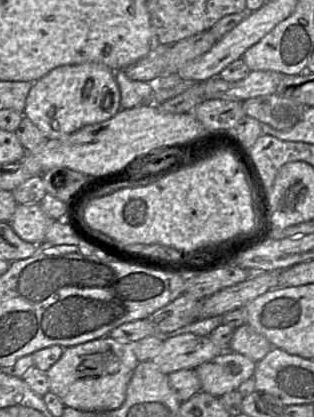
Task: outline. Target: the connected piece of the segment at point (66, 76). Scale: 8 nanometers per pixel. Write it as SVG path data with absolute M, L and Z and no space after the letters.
M102 63L63 65L32 83L23 111L47 139L67 136L87 125L104 122L120 109L115 72Z

